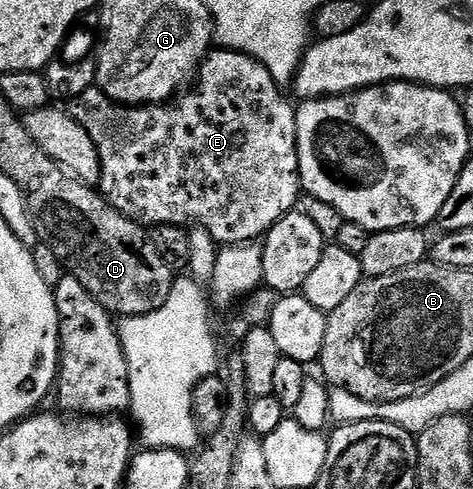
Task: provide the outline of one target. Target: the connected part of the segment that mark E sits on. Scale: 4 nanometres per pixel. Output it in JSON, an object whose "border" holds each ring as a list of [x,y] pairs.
{"border":[[[213,50],[202,62],[191,87],[164,104],[148,106],[118,104],[116,100],[103,94],[100,88],[94,86],[79,94],[79,98],[72,100],[67,111],[75,118],[75,122],[79,122],[79,126],[83,126],[83,130],[87,130],[87,134],[91,134],[91,142],[95,142],[95,150],[99,150],[101,163],[99,191],[108,204],[115,206],[115,210],[119,210],[119,214],[131,218],[146,229],[158,228],[164,224],[205,228],[218,246],[240,246],[260,241],[288,212],[296,209],[297,199],[303,195],[297,153],[297,108],[289,105],[288,98],[281,92],[284,92],[282,85],[277,84],[275,78],[271,78],[263,62],[242,52]]]}

